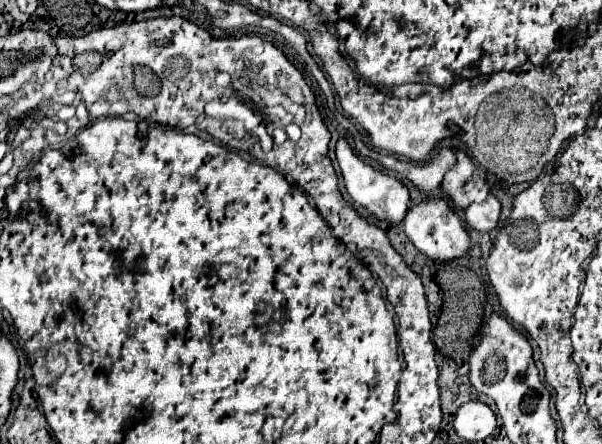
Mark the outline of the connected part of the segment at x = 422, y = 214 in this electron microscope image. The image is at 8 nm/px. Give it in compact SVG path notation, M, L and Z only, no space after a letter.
M433 198L433 200L411 206L403 218L403 230L407 238L415 244L415 248L427 254L435 262L449 262L449 260L461 258L471 244L469 232L463 228L461 218L451 210L447 200L443 198Z

